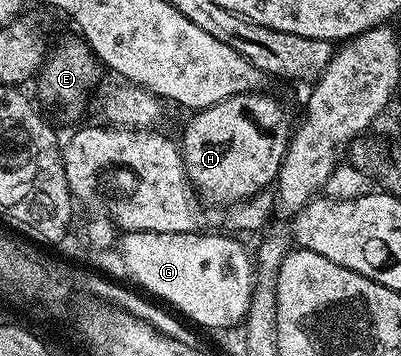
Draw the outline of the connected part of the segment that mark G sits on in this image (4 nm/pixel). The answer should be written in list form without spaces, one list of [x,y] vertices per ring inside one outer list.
[[[138,231],[121,235],[120,256],[130,281],[149,297],[164,303],[187,321],[215,330],[237,326],[246,317],[254,290],[255,263],[237,237],[220,232]]]

